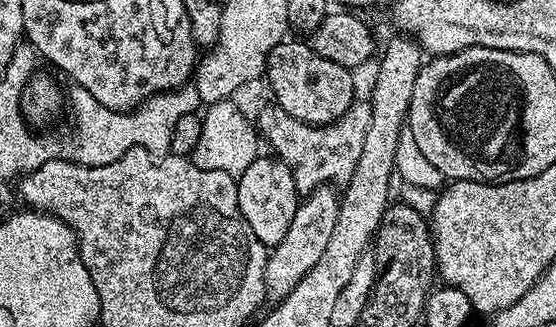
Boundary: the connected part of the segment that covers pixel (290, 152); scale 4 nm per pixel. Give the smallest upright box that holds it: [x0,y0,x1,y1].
[256,100,372,195]

